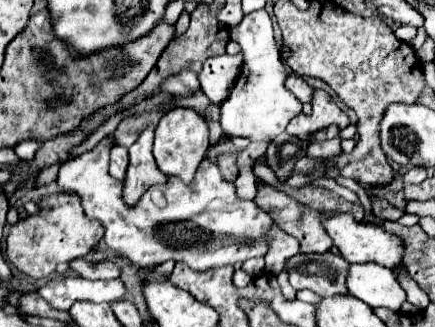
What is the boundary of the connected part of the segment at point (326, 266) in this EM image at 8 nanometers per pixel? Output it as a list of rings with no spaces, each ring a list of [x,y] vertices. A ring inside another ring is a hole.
[[[333,253],[297,255],[285,261],[289,283],[295,289],[311,289],[321,297],[347,293],[345,287],[347,267],[349,263],[341,255]]]

